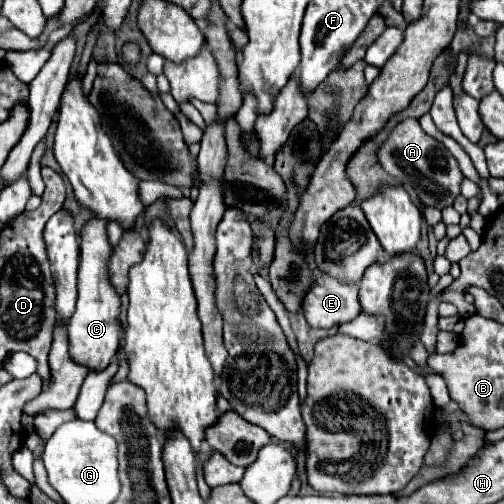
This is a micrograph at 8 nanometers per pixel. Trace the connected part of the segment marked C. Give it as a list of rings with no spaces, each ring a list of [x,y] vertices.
[[[93,216],[81,228],[81,264],[79,264],[79,298],[77,308],[67,324],[69,330],[69,352],[79,364],[91,370],[105,370],[119,346],[119,314],[121,314],[121,294],[111,284],[109,260],[113,256],[113,244],[107,236],[109,222],[105,218]]]

